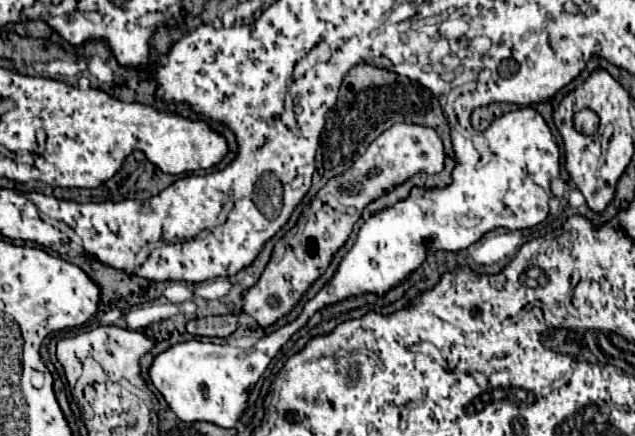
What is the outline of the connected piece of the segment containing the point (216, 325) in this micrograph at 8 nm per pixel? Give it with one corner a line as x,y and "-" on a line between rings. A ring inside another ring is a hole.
227,314
227,316
207,316
205,320
191,320
187,324
187,330
193,336
219,336
219,338
227,338
229,334
233,334
237,328
237,316
235,314

